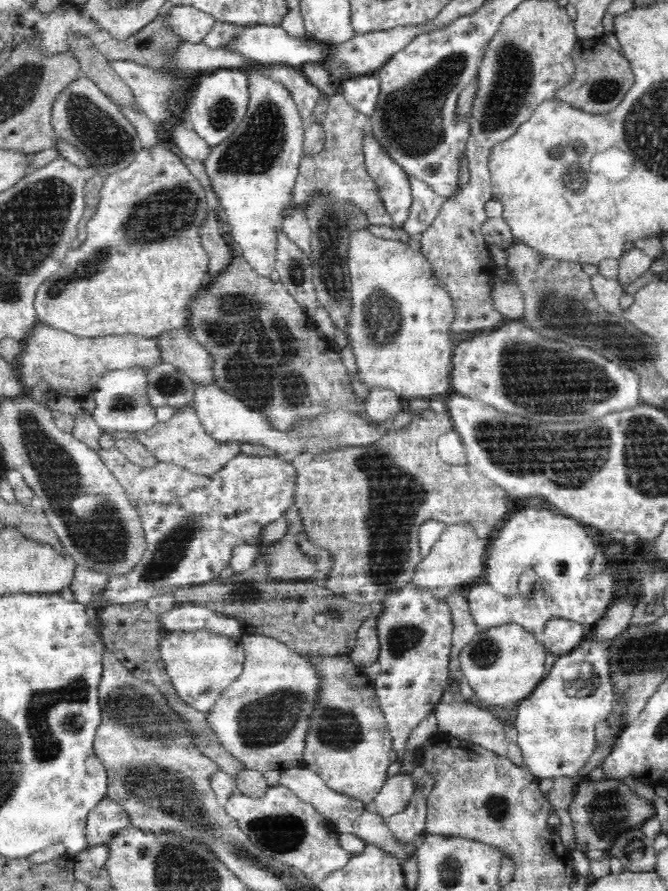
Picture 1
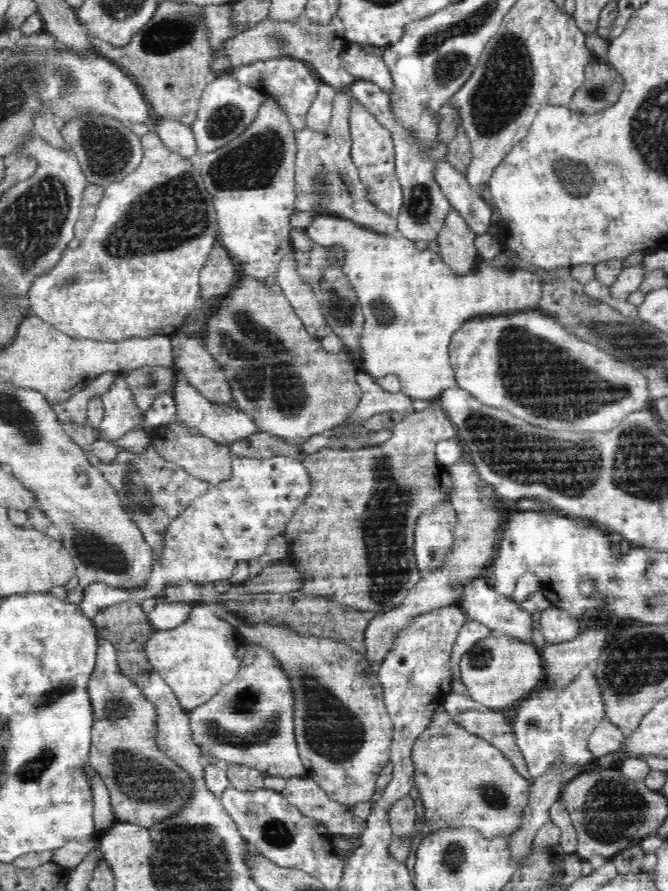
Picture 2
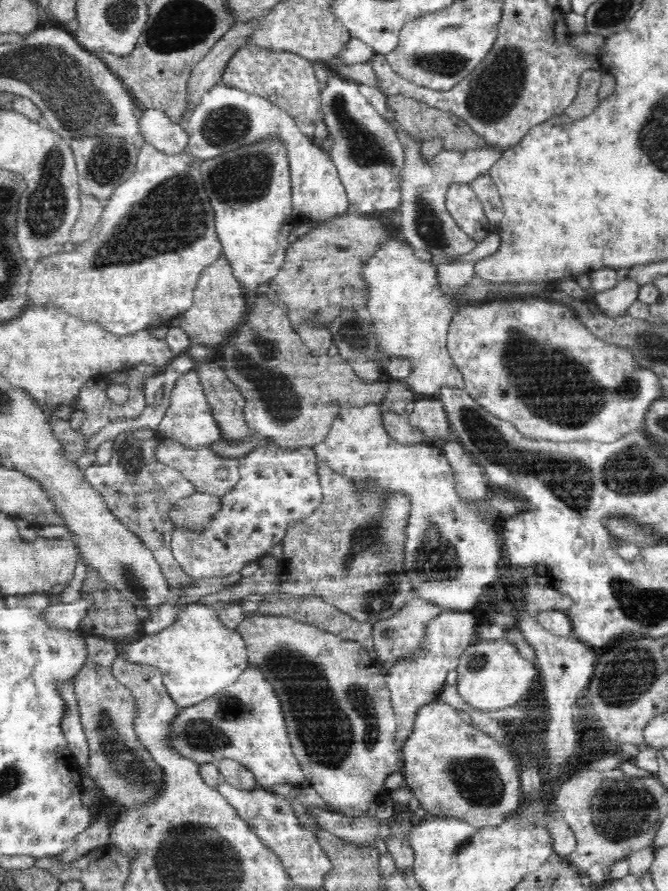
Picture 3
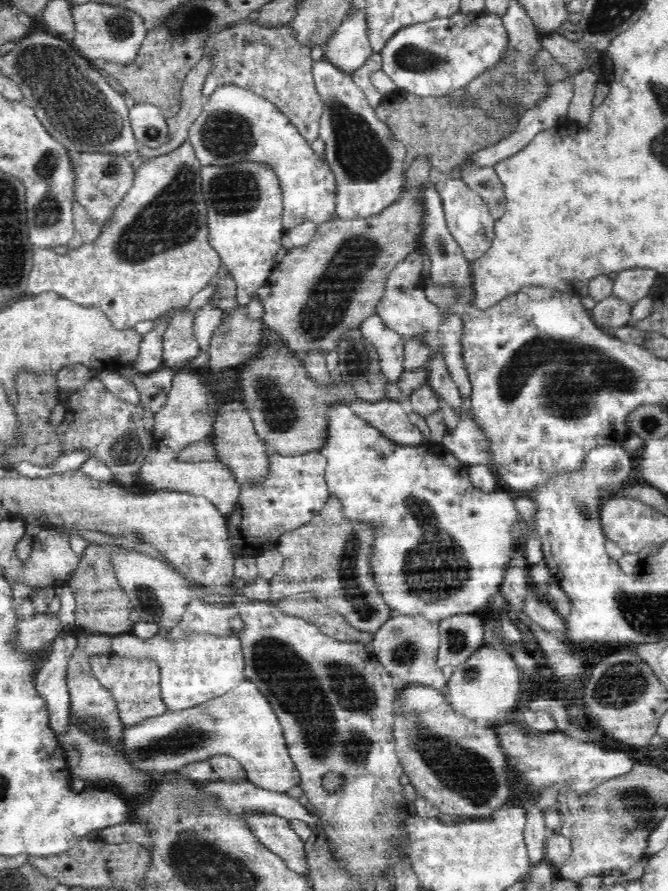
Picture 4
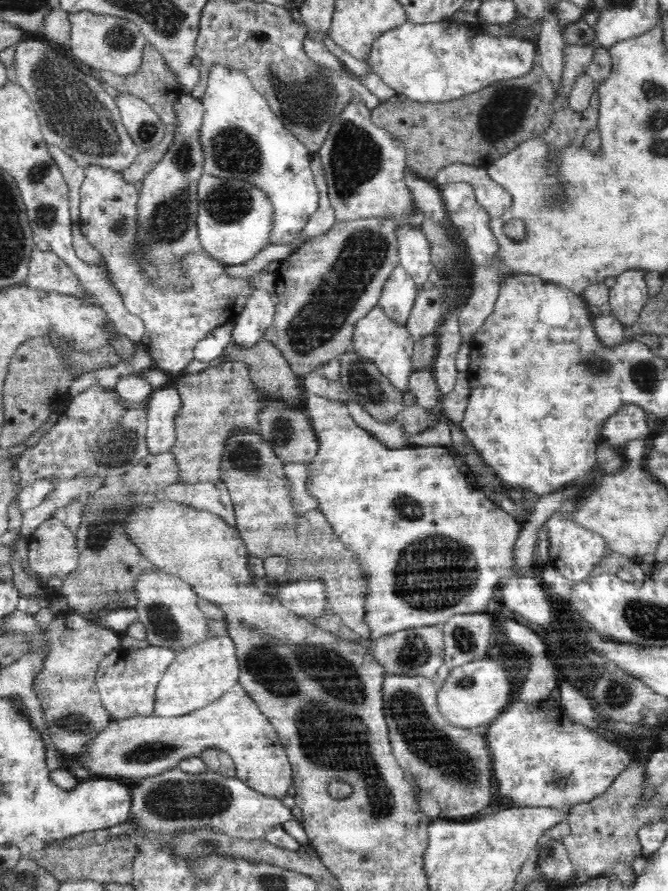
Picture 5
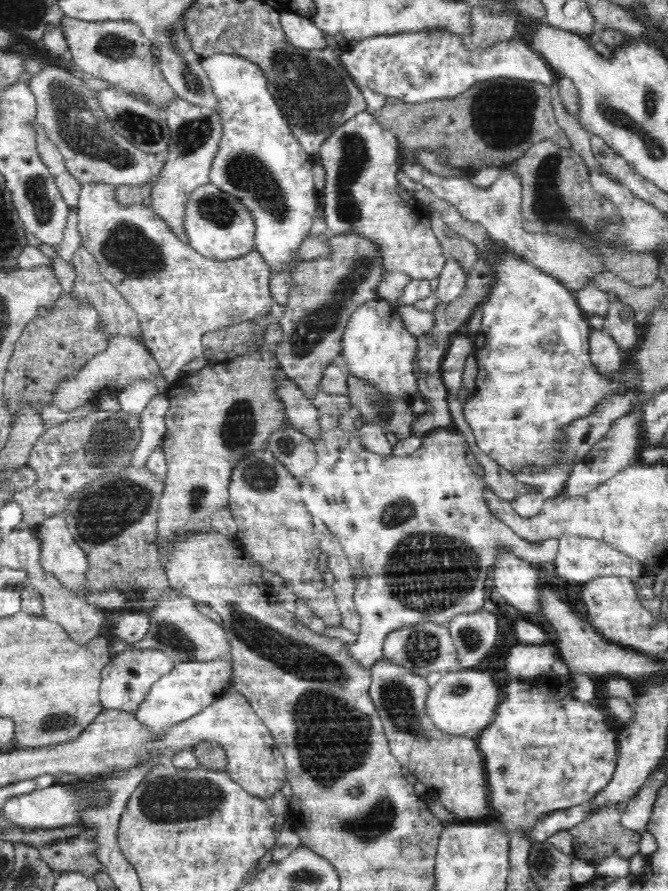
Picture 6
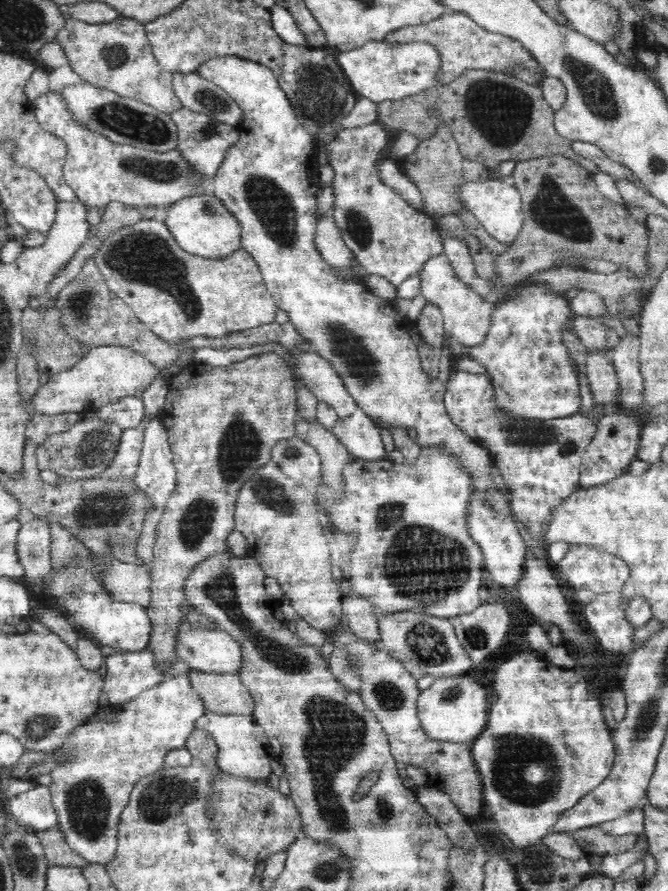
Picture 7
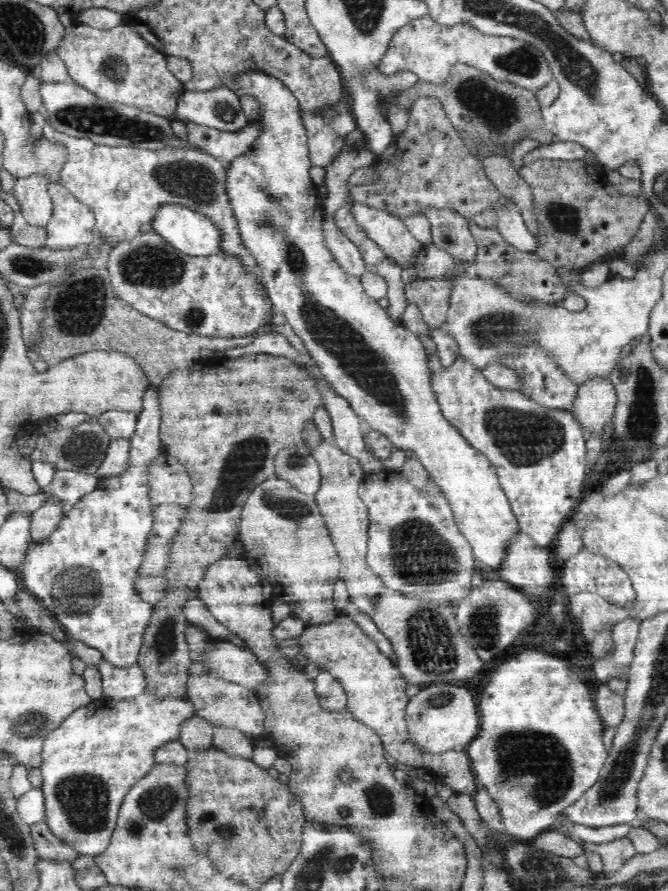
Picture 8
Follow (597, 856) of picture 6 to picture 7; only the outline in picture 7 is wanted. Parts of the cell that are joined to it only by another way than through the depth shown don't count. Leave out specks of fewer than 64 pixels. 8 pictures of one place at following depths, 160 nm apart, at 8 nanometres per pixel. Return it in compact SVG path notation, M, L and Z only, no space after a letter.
M590 826L571 833L582 847L586 856L598 855L604 859L614 858L632 851L637 844L638 835L628 834L614 836L601 829L601 826Z

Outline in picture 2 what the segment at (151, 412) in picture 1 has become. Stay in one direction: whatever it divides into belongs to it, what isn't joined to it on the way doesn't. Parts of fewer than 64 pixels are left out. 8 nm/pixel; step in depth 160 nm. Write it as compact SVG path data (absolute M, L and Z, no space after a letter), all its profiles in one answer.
M117 374L116 381L101 396L103 419L99 424L100 438L114 444L129 430L141 428L145 411L139 408L124 374Z

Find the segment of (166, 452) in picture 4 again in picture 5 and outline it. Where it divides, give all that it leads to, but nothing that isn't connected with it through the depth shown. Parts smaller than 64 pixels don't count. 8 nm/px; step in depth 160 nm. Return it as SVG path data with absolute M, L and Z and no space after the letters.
M223 480L218 482L179 482L170 484L162 490L165 499L174 500L180 504L189 504L198 510L207 510L219 516L226 524L237 526L235 508Z

